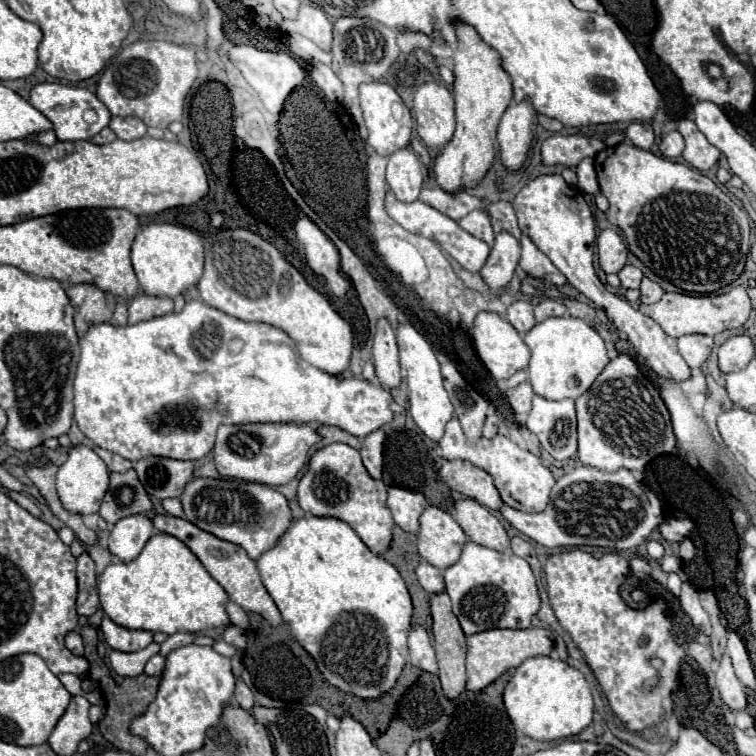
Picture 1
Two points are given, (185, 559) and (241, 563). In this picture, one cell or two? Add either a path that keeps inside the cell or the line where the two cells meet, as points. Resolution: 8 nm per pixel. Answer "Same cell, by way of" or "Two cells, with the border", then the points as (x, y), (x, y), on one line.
Two cells, with the border (155, 532), (169, 534), (169, 536), (175, 536), (175, 538), (181, 540), (199, 558), (207, 572), (225, 589), (230, 601)

